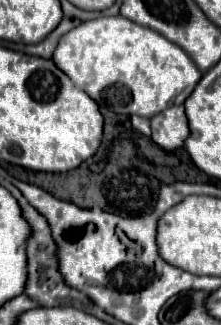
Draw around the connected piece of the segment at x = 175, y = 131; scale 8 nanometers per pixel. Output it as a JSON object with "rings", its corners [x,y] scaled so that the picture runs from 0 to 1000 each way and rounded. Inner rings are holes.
{"rings":[[[769,326],[769,338],[688,363],[688,431],[760,468],[824,455],[851,412],[860,388],[833,326]]]}

